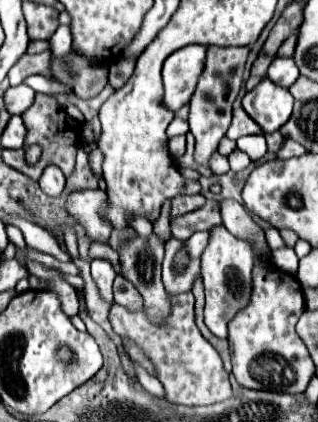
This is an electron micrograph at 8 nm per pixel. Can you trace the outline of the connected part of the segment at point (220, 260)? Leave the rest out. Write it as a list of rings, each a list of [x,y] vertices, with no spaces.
[[[216,225],[210,229],[210,239],[202,253],[202,279],[206,289],[204,321],[206,327],[220,339],[228,337],[226,325],[250,301],[254,261],[256,261],[256,253],[248,241],[234,237],[224,225]]]

